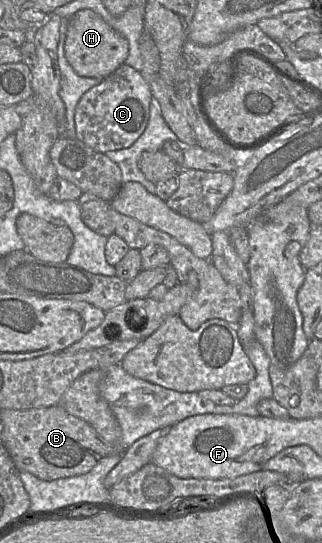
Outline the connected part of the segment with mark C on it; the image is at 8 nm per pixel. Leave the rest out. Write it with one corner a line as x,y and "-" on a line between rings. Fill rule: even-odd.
122,64
81,97
74,115
76,138
100,153
128,148
144,132
151,103
152,93
141,72

